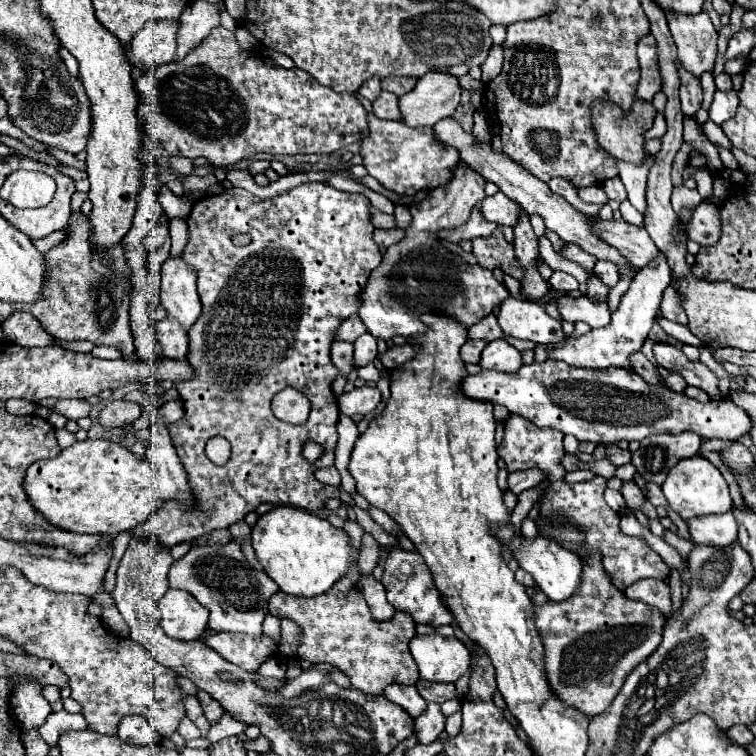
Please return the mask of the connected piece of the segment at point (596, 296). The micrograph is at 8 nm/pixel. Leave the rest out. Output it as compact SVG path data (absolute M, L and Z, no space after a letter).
M592 276L592 280L588 282L588 294L586 294L586 296L590 296L590 300L604 302L608 298L609 292L610 288L604 282L600 282L596 276Z

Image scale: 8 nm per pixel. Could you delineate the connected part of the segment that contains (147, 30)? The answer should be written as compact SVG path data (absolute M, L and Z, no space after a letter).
M148 22L130 40L128 58L144 72L168 64L176 58L176 30L178 22Z

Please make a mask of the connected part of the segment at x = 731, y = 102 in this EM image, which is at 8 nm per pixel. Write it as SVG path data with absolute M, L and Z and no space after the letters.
M716 90L714 102L710 106L710 120L716 124L722 124L730 118L734 118L738 108L738 94L736 92L720 92Z

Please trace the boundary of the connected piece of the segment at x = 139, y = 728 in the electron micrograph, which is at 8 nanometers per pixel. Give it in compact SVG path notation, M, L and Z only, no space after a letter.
M138 714L122 718L122 722L118 724L118 738L126 744L138 744L138 746L152 746L160 742L156 730L144 718L138 718Z

